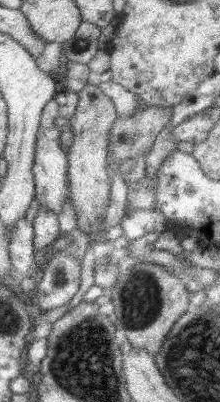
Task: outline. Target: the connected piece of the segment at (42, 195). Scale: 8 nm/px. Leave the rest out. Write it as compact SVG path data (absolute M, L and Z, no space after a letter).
M52 99L44 106L35 141L36 155L32 169L38 211L52 211L54 215L60 215L64 203L68 201L68 149L63 150L60 146L60 134L64 128L54 124L54 120L60 115L60 106L58 99Z

